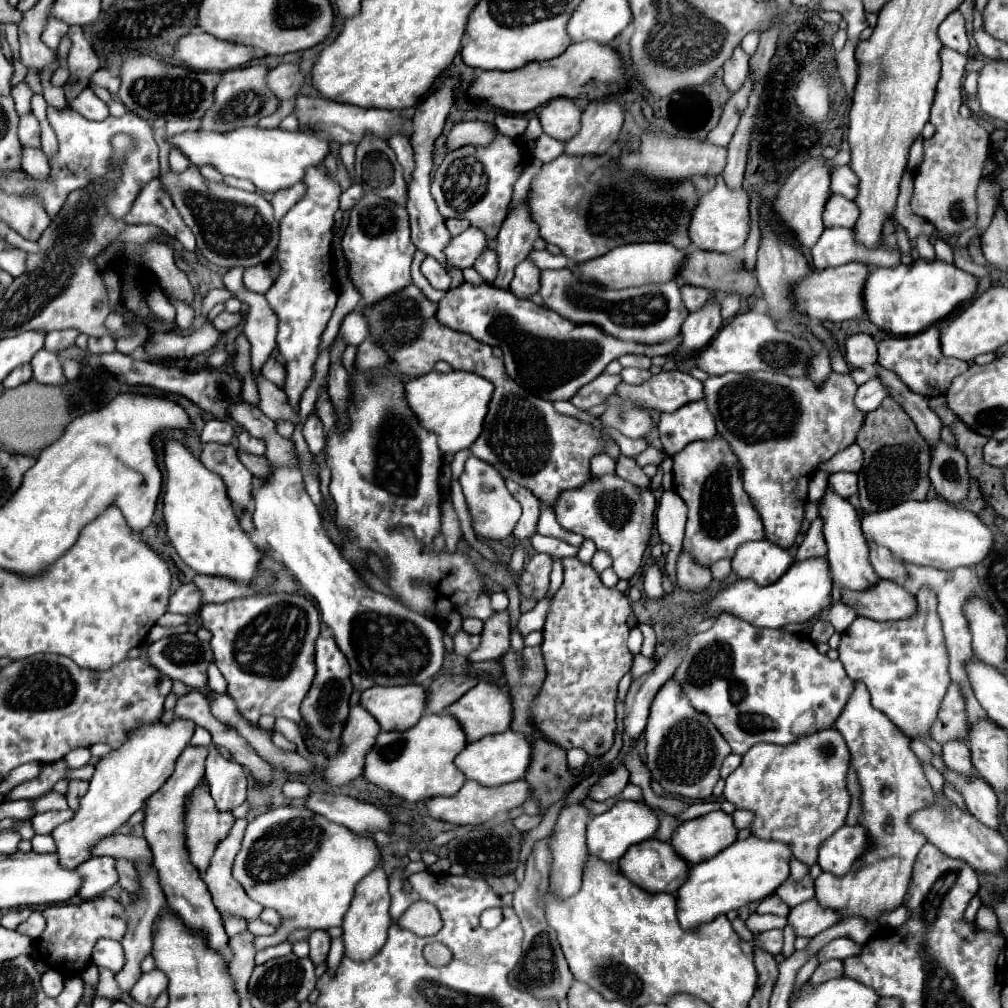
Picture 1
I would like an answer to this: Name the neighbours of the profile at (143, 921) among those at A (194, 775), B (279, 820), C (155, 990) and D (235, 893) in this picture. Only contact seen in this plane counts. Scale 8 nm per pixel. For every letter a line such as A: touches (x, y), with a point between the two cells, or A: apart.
A: touches (159, 884)
B: apart
C: touches (135, 983)
D: apart

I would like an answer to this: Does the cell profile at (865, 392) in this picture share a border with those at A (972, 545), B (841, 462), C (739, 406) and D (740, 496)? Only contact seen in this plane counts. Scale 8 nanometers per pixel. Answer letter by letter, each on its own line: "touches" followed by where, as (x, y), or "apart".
A: apart
B: apart
C: touches (855, 402)
D: apart

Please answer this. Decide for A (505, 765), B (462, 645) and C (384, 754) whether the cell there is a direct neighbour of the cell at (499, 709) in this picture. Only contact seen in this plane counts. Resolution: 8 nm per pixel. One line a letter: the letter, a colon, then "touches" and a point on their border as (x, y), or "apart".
A: touches (488, 735)
B: apart
C: touches (459, 725)

